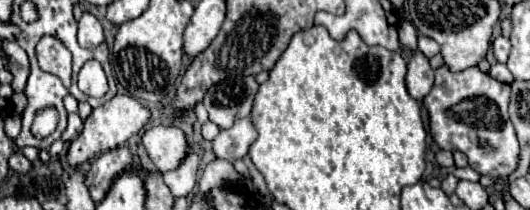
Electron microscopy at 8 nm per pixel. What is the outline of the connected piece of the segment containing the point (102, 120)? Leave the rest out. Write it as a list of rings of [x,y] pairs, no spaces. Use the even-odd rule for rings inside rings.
[[[116,95],[110,101],[106,101],[104,105],[92,109],[92,113],[88,115],[88,119],[84,121],[84,129],[82,133],[70,141],[68,145],[68,153],[66,153],[66,161],[70,167],[78,167],[86,161],[90,161],[92,157],[98,157],[104,151],[110,151],[114,147],[124,145],[132,135],[136,135],[150,119],[150,111],[136,101],[134,97],[128,95]]]

